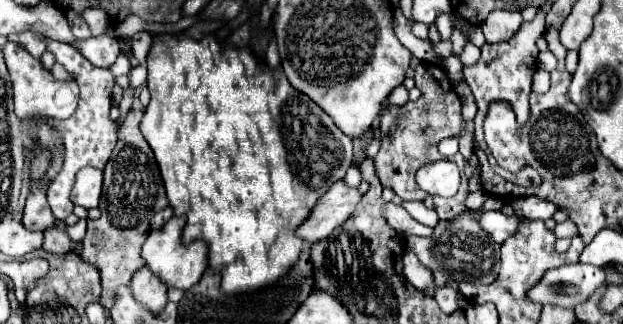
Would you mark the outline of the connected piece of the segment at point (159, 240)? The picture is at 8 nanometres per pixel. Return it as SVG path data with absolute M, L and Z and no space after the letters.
M172 217L162 229L150 231L144 247L142 247L142 259L146 267L164 283L168 289L190 289L200 281L206 265L204 265L204 241L194 241L192 245L184 245L180 241L180 233L184 227L184 217Z

